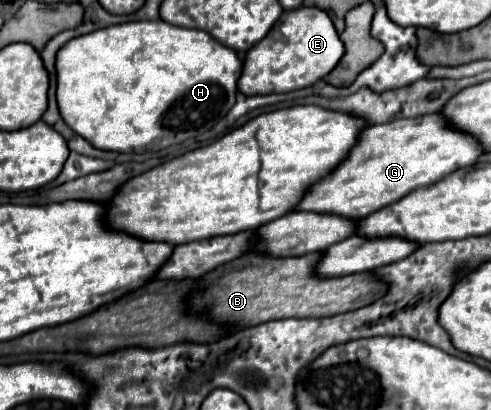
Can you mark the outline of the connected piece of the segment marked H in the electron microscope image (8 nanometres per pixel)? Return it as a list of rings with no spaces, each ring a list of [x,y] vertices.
[[[139,20],[139,22],[125,22],[109,28],[101,28],[97,32],[83,34],[79,38],[69,40],[61,50],[59,56],[55,58],[55,70],[57,70],[57,104],[61,118],[69,128],[73,128],[79,136],[85,136],[89,144],[101,150],[113,150],[113,152],[157,152],[163,148],[169,148],[173,144],[179,144],[183,140],[195,138],[207,130],[211,130],[235,104],[235,92],[237,92],[237,80],[241,76],[241,60],[239,56],[221,44],[213,40],[209,34],[201,30],[191,30],[191,28],[181,28],[167,24],[163,20]]]

